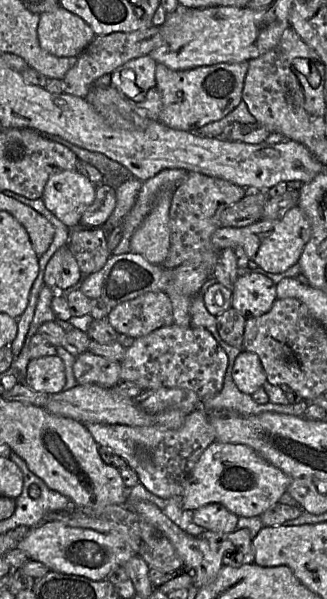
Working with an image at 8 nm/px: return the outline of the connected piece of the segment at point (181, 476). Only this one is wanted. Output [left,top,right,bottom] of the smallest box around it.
[83,408,215,499]

